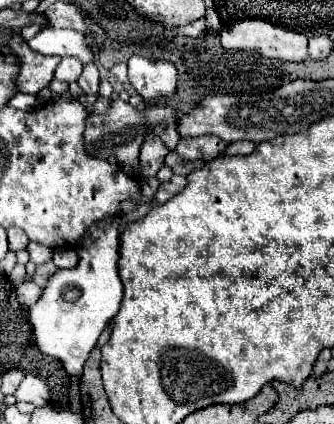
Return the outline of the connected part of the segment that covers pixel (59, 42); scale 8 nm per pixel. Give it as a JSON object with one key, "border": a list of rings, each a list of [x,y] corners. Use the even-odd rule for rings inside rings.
{"border":[[[43,27],[39,35],[27,41],[29,47],[41,55],[73,55],[81,63],[93,61],[91,49],[85,45],[85,37],[75,29],[57,29],[57,27]]]}

